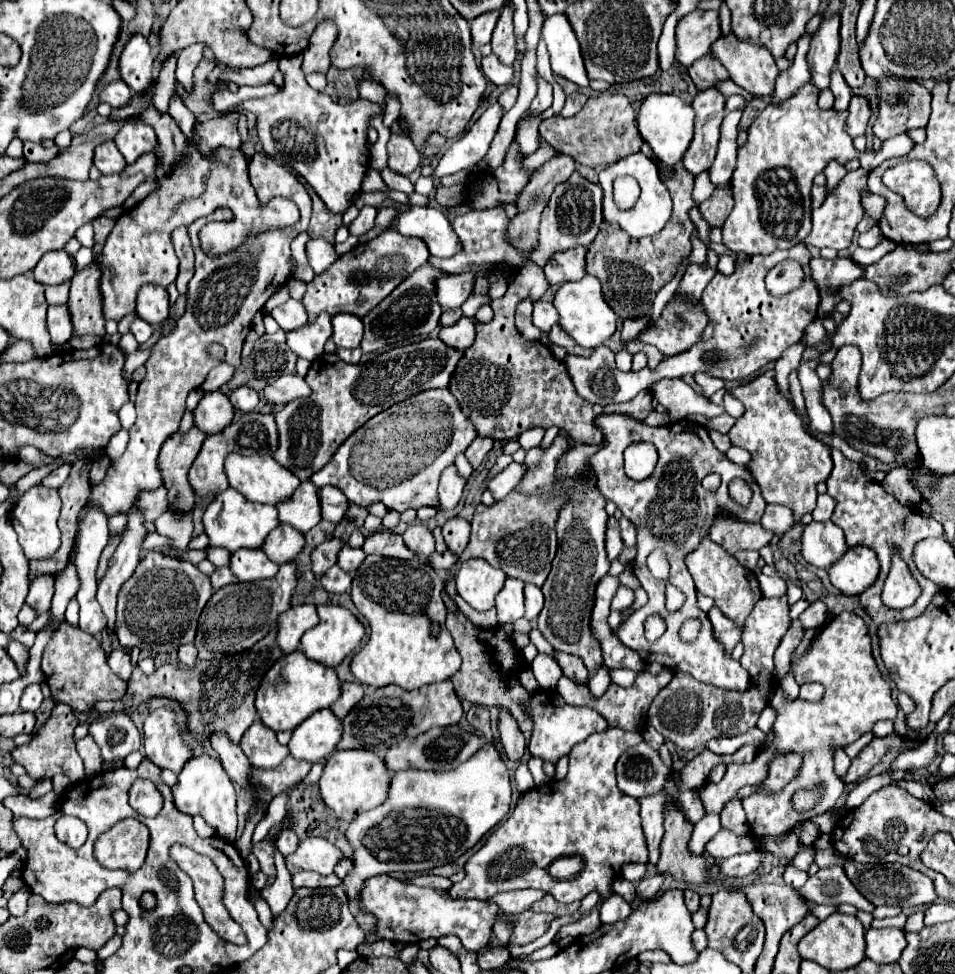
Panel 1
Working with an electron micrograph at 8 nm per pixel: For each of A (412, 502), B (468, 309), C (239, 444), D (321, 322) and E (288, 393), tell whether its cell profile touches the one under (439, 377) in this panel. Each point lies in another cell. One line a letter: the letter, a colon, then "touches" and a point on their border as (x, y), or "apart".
A: touches (371, 418)
B: apart
C: touches (277, 434)
D: touches (317, 357)
E: touches (302, 397)

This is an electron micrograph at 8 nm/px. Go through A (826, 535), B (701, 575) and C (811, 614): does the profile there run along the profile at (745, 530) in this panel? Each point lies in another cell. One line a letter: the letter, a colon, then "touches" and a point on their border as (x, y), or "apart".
A: apart
B: touches (720, 544)
C: apart

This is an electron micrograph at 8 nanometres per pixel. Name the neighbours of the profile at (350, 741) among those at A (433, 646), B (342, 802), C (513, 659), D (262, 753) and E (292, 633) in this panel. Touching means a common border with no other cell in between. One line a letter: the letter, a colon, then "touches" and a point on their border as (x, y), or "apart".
A: touches (409, 690)
B: touches (362, 748)
C: touches (454, 689)
D: apart
E: apart

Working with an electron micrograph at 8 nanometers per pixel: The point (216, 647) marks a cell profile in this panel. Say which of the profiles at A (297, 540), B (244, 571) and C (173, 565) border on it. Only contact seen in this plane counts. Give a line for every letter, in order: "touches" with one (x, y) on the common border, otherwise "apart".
A: touches (288, 563)
B: touches (262, 579)
C: touches (199, 616)

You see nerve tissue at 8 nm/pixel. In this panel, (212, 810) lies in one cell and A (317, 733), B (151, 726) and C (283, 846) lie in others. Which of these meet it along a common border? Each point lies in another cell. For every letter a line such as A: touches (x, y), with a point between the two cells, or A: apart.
A: apart
B: touches (185, 765)
C: apart

